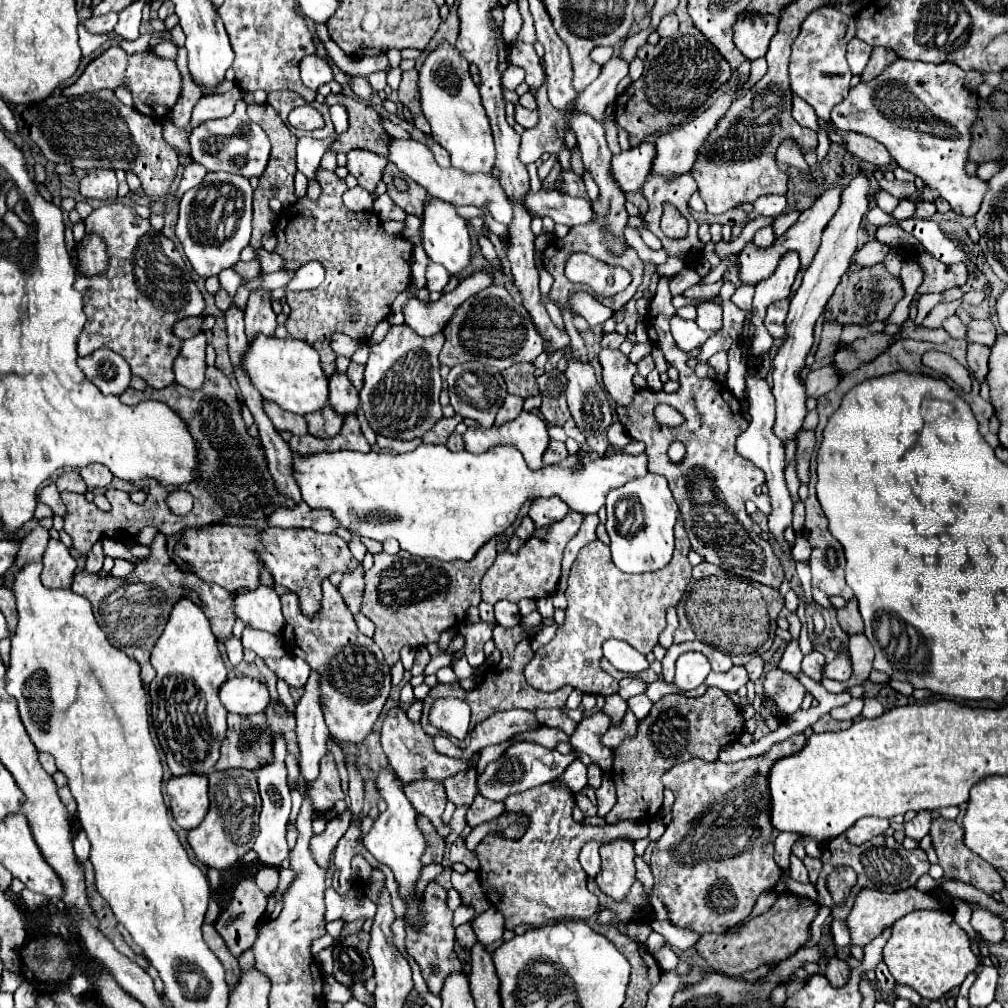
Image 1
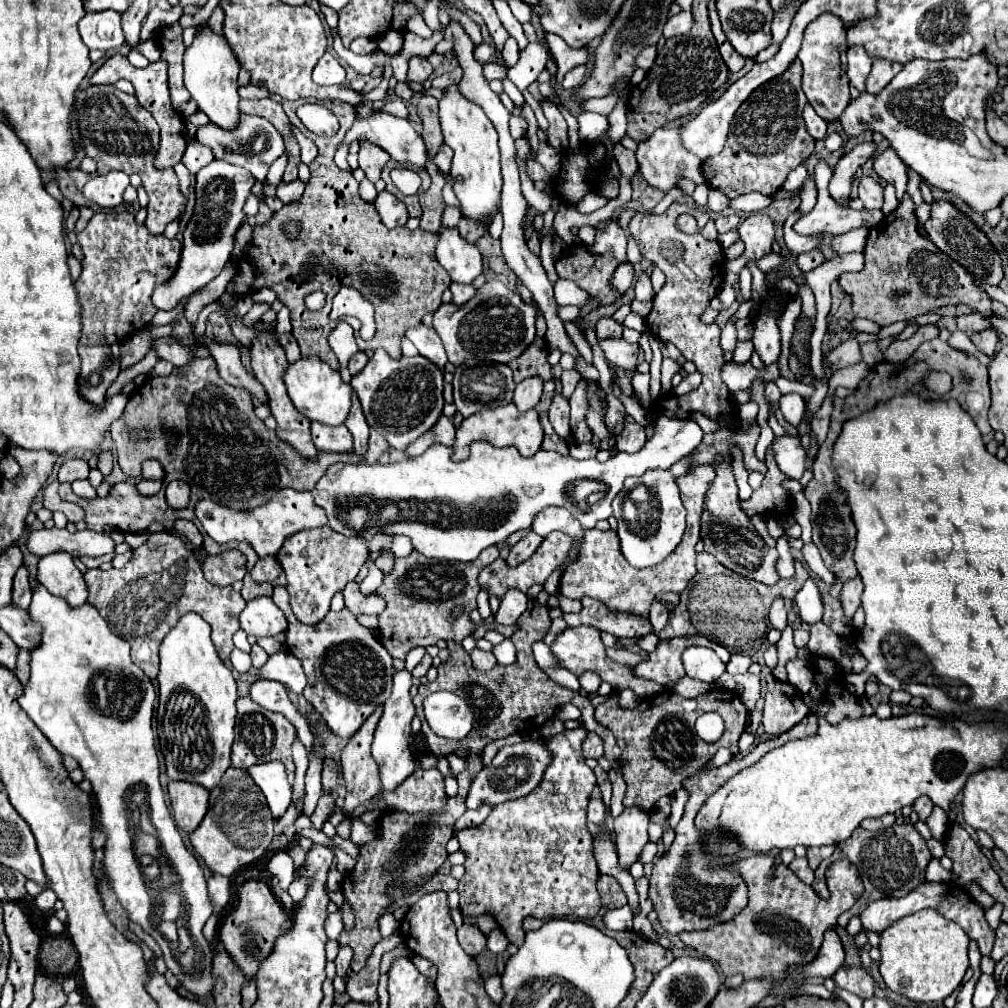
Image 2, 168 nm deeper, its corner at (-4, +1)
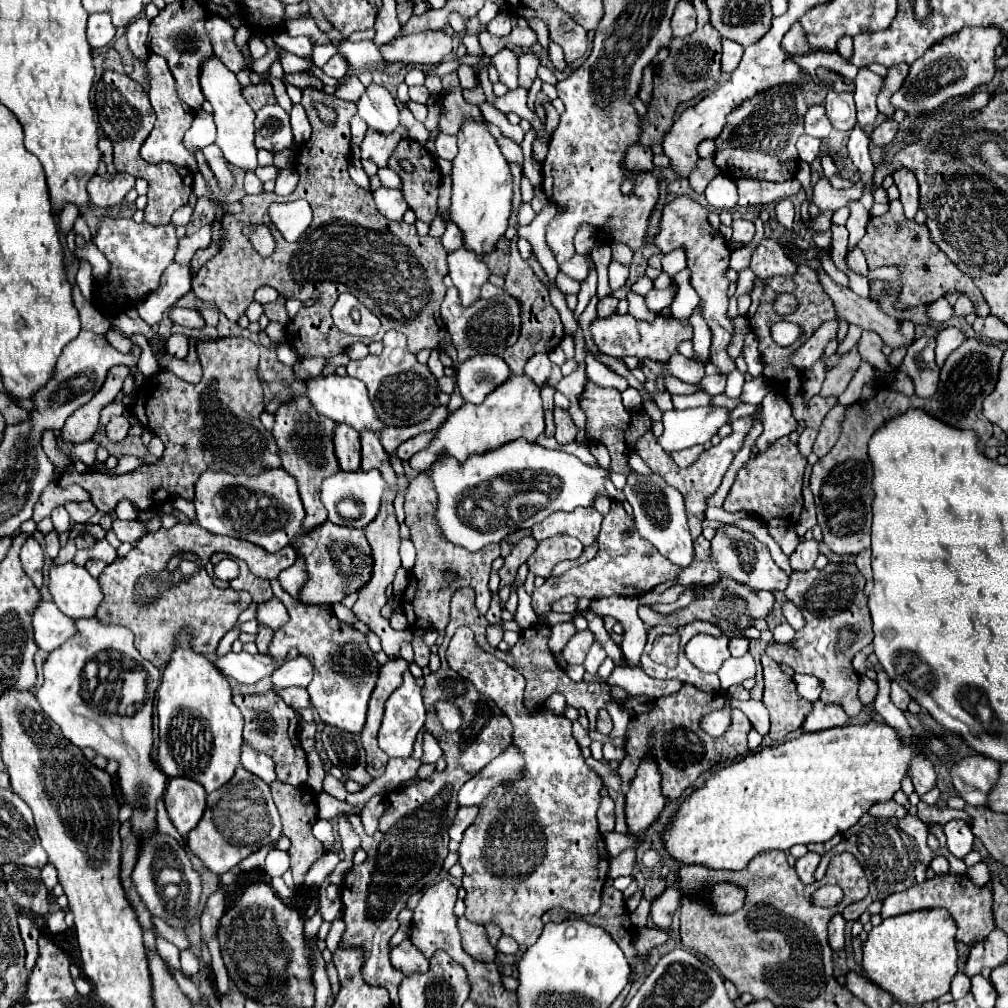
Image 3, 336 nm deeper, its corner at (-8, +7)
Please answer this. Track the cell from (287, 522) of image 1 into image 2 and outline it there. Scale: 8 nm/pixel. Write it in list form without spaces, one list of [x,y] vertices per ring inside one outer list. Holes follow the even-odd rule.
[[[292,488],[280,490],[268,504],[264,504],[264,508],[256,508],[256,512],[228,512],[228,508],[212,500],[200,500],[200,504],[196,504],[196,518],[202,522],[208,536],[216,542],[224,544],[228,540],[246,540],[252,544],[260,558],[274,556],[286,536],[300,530],[322,528],[328,522],[326,512],[314,504],[312,492],[296,492]]]

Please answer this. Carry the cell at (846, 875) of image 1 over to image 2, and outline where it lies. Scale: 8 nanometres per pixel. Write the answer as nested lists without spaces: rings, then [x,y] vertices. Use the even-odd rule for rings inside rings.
[[[748,856],[748,858],[742,858],[736,866],[734,866],[742,878],[746,880],[746,886],[748,886],[748,892],[750,892],[750,902],[748,906],[740,912],[740,916],[736,916],[734,920],[728,920],[724,924],[718,924],[718,926],[712,926],[708,930],[700,930],[700,932],[684,932],[680,934],[680,940],[686,944],[686,946],[692,946],[696,948],[702,956],[706,958],[712,958],[720,970],[726,974],[726,976],[734,976],[734,974],[742,974],[744,980],[752,980],[752,978],[774,978],[774,990],[772,994],[774,996],[780,996],[780,994],[788,994],[792,986],[798,986],[798,984],[790,984],[790,982],[784,982],[784,970],[790,966],[790,964],[806,964],[810,960],[814,960],[814,956],[818,954],[818,948],[822,944],[822,936],[826,930],[834,928],[836,926],[836,920],[842,912],[850,910],[854,906],[854,902],[862,896],[862,878],[856,870],[856,866],[848,860],[836,860],[828,866],[825,877],[828,890],[832,892],[828,900],[822,900],[814,890],[812,886],[800,882],[788,866],[784,864],[778,864],[774,862],[774,858],[770,856]]]

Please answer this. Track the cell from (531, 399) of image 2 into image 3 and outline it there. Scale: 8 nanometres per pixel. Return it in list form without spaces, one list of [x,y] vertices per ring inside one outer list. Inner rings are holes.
[[[534,354],[528,362],[526,362],[526,368],[524,368],[524,374],[528,374],[538,386],[544,386],[548,376],[550,376],[550,360],[548,360],[548,354]]]

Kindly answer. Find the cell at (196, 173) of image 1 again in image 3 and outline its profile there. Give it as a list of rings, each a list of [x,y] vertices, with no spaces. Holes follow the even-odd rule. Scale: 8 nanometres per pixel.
[[[198,110],[196,116],[194,116],[194,122],[192,122],[192,128],[186,134],[184,146],[190,152],[196,154],[202,148],[214,144],[214,138],[216,138],[216,126],[214,126],[212,114],[210,112],[204,112],[204,110]]]

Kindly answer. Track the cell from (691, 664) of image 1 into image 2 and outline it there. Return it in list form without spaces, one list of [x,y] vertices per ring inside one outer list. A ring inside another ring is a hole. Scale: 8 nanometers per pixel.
[[[702,646],[686,648],[682,654],[682,662],[686,676],[708,684],[716,682],[726,670],[726,664],[710,648],[702,648]]]

